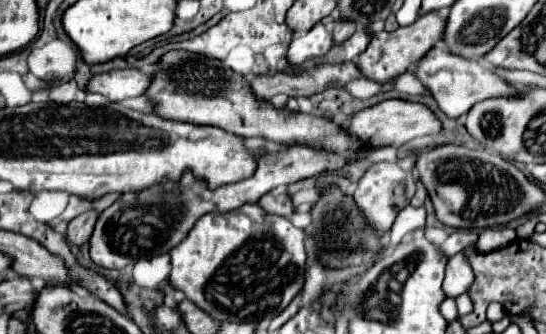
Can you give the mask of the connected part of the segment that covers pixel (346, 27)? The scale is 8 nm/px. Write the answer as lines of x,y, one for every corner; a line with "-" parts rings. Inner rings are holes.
337,16
337,20
335,20
335,28
333,28
333,40
335,40
335,44
345,42
345,40
355,32
355,30
357,30
357,28
355,28
353,22
343,20
343,18

